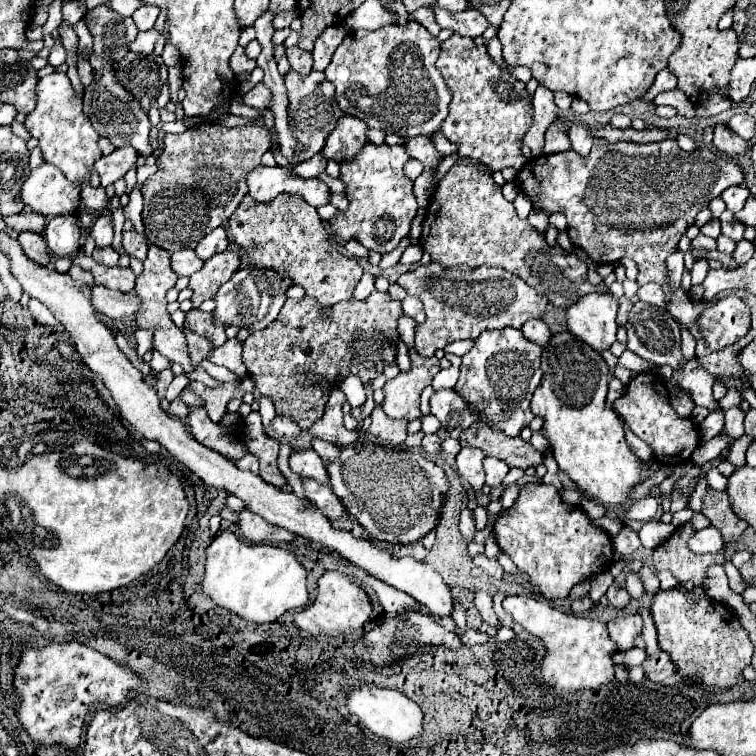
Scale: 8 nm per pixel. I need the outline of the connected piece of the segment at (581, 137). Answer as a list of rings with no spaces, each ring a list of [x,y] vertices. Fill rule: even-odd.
[[[575,124],[571,130],[569,130],[569,140],[573,144],[573,150],[579,154],[579,156],[587,156],[591,146],[593,146],[593,138],[589,134],[589,130],[583,126],[583,124]]]

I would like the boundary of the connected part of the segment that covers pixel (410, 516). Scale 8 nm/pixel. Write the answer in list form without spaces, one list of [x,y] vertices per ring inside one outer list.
[[[355,442],[349,448],[339,448],[339,458],[325,466],[329,484],[345,510],[357,518],[373,540],[411,544],[435,528],[439,508],[445,502],[447,478],[433,460],[427,460],[419,450],[381,448],[369,442]]]

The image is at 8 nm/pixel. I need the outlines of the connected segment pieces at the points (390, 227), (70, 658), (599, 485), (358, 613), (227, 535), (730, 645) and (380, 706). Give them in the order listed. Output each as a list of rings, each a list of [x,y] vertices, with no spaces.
[[[365,142],[365,148],[361,148],[353,160],[339,164],[339,178],[345,182],[349,208],[345,212],[337,212],[337,216],[329,220],[331,236],[337,240],[337,244],[343,246],[349,240],[359,240],[367,250],[385,254],[409,234],[411,220],[417,212],[417,200],[413,196],[413,182],[409,182],[403,174],[403,164],[407,160],[409,154],[403,146],[375,146]]]
[[[79,642],[49,644],[41,650],[27,648],[15,670],[15,690],[21,700],[17,718],[35,744],[65,744],[77,748],[89,706],[119,706],[129,698],[131,688],[137,690],[139,684],[141,678],[137,678],[127,666],[121,666]]]
[[[563,330],[553,334],[543,348],[541,370],[543,378],[531,398],[531,410],[535,416],[543,418],[541,432],[551,444],[559,470],[589,496],[623,504],[647,468],[625,442],[623,422],[613,408],[607,406],[609,370],[603,356]]]
[[[325,572],[319,578],[317,584],[319,584],[319,588],[317,588],[315,602],[295,614],[295,624],[301,630],[305,630],[313,636],[331,634],[331,632],[351,634],[353,630],[361,628],[369,620],[369,616],[373,612],[371,600],[365,594],[365,590],[359,584],[355,584],[347,574],[343,574],[343,572]]]
[[[221,532],[207,548],[203,592],[221,608],[249,622],[275,622],[281,614],[309,602],[307,570],[297,558],[279,546],[247,544],[233,532]]]
[[[671,588],[659,590],[653,596],[651,614],[657,626],[659,646],[671,656],[681,676],[687,676],[693,684],[703,684],[703,688],[743,684],[741,672],[751,662],[753,644],[727,604],[709,598],[703,588],[693,588],[689,592]]]
[[[375,684],[353,686],[347,692],[347,708],[373,734],[383,736],[383,738],[393,740],[393,742],[409,742],[411,738],[419,736],[421,730],[423,730],[423,712],[421,712],[421,708],[413,700],[409,700],[405,694],[401,694],[399,690],[381,688],[381,686],[375,686]]]

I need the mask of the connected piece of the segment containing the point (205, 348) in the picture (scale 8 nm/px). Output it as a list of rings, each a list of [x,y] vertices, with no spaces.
[[[186,322],[183,325],[183,332],[185,332],[185,340],[187,340],[187,352],[189,352],[189,358],[191,358],[193,366],[199,366],[199,364],[207,358],[207,354],[213,350],[213,344],[211,344],[211,340],[201,338],[199,334],[191,332],[191,330],[187,328]]]

